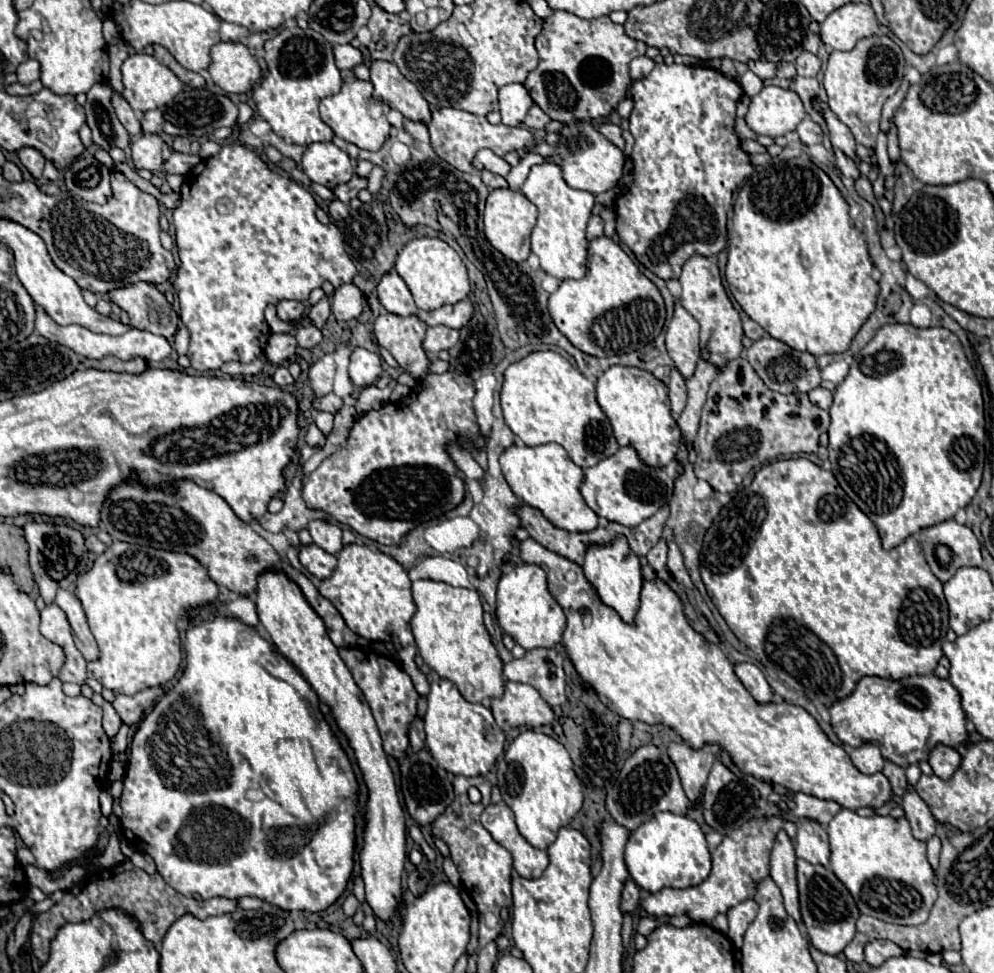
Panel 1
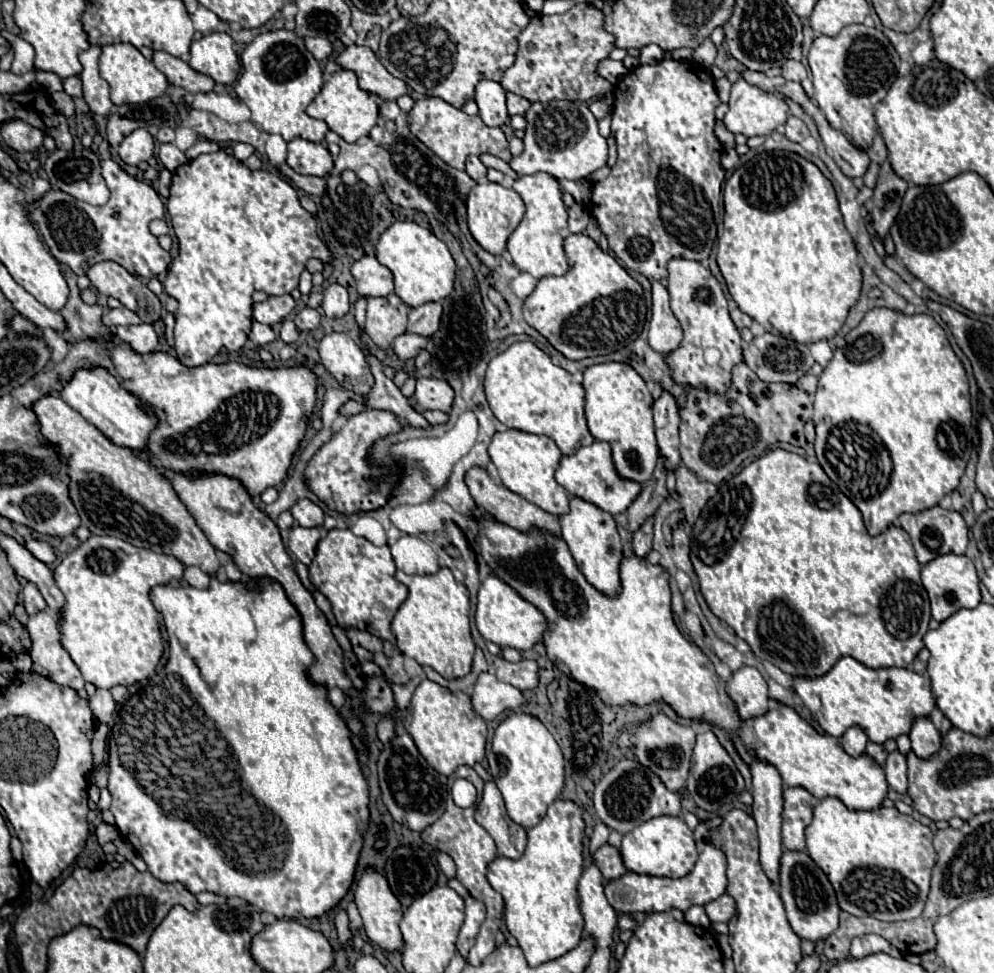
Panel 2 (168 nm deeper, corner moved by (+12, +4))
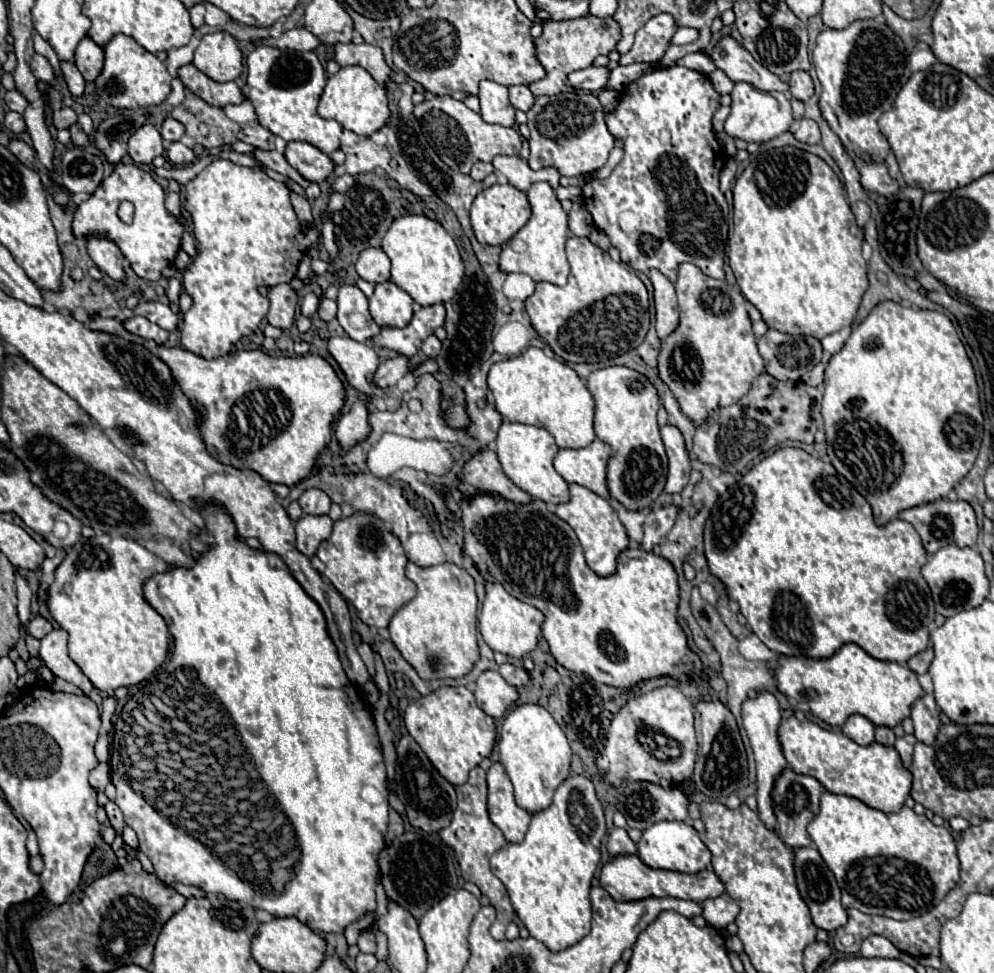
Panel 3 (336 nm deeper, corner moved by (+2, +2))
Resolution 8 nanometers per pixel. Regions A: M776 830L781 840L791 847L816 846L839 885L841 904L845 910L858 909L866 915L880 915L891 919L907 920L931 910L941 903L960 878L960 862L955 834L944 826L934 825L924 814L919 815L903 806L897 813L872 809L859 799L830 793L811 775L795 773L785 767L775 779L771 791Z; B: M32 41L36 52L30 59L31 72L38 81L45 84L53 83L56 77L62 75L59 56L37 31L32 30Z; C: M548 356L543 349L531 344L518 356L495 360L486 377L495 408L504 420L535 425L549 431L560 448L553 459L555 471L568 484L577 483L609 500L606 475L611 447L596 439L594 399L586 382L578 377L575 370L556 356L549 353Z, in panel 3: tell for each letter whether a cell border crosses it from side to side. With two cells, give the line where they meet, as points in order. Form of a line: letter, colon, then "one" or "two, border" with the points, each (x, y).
A: two, border (823, 789), (820, 794), (818, 811), (806, 826), (813, 844)
B: two, border (36, 52), (42, 54), (48, 60), (57, 76)
C: two, border (595, 440), (587, 446), (560, 448)

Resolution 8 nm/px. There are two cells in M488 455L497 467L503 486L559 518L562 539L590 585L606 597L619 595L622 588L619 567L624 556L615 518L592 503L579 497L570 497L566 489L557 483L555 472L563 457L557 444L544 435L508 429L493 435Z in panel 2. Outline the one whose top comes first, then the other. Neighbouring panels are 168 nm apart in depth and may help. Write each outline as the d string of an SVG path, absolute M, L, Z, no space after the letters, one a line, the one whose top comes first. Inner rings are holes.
M508 429L493 435L488 447L488 455L493 465L497 467L503 486L507 489L557 518L568 513L569 493L555 480L555 472L559 468L563 454L552 439L544 435L532 435L517 429Z
M570 497L570 510L559 516L559 521L562 539L584 578L606 597L619 595L622 588L619 567L624 556L614 516L579 497Z

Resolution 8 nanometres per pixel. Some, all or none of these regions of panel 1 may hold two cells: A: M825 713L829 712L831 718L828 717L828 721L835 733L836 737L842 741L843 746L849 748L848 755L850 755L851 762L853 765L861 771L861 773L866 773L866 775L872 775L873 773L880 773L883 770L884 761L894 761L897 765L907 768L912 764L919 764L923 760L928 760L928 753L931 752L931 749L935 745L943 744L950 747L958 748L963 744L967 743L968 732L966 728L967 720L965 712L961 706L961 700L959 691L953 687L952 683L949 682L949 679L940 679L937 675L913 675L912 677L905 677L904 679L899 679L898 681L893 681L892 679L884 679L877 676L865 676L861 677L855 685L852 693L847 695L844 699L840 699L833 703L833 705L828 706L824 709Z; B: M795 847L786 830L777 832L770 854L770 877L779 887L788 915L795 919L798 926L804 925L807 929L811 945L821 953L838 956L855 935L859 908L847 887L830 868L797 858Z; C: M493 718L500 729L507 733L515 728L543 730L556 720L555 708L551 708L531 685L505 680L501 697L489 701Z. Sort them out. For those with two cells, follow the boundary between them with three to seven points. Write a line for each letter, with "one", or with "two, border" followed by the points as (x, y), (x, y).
A: two, border (849, 748), (859, 746), (868, 741), (874, 742), (885, 759)
B: two, border (798, 858), (795, 861), (795, 877), (802, 925)
C: one

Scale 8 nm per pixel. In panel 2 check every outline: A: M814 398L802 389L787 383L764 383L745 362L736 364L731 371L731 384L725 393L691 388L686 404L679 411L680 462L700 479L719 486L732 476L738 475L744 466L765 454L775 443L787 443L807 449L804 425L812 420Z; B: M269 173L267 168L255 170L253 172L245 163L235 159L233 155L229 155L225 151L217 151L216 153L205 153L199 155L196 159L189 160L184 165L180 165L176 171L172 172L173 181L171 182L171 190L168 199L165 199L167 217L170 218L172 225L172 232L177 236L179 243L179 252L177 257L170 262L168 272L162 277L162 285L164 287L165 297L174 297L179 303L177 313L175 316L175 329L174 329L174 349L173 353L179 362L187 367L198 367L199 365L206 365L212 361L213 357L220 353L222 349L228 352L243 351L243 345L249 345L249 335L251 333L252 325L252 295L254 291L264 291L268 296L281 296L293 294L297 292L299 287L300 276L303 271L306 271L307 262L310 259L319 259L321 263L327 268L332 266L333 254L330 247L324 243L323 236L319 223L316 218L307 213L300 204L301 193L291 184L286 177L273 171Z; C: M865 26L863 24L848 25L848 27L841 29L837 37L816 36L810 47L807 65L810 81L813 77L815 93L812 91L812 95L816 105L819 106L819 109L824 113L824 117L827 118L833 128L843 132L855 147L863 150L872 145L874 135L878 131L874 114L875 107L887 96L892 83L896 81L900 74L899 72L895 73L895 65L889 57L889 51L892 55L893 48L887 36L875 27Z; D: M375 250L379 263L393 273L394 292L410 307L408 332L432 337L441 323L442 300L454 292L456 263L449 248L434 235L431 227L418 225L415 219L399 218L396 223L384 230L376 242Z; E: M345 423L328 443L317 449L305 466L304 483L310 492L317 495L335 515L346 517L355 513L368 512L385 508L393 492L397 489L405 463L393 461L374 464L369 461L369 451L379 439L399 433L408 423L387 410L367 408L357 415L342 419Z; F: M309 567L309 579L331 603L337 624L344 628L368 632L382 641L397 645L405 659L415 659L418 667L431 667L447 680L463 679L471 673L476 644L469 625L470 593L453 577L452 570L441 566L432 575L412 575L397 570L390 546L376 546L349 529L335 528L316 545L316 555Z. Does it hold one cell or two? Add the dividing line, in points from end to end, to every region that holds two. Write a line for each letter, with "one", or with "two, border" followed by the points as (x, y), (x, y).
A: one
B: one
C: one
D: two, border (441, 302), (424, 302), (410, 308)
E: one
F: two, border (398, 570), (395, 576), (406, 587), (407, 595), (390, 622), (396, 644)

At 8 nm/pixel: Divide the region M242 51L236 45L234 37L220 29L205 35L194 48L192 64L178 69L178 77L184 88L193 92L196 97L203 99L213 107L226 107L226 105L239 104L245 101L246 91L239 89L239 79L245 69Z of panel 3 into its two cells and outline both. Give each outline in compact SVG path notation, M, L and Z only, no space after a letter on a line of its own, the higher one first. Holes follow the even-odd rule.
M220 29L205 35L194 48L192 64L217 83L239 81L245 69L242 51L234 37Z
M193 64L178 69L178 77L184 88L193 92L196 97L203 99L213 107L226 107L226 105L239 104L245 101L246 91L239 89L239 81L217 83L199 71Z

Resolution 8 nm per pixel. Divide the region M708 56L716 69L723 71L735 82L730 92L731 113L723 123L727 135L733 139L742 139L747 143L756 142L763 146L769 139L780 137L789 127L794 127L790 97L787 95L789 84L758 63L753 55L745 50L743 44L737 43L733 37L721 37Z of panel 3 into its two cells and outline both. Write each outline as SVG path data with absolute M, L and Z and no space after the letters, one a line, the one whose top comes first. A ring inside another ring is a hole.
M721 37L708 56L716 69L723 71L733 82L751 83L768 93L788 92L789 84L758 63L733 37Z
M735 82L730 96L731 113L725 119L723 128L725 133L733 139L742 139L747 143L756 142L763 146L767 144L769 139L780 137L789 127L794 127L790 97L786 92L768 93L756 89L751 83Z

